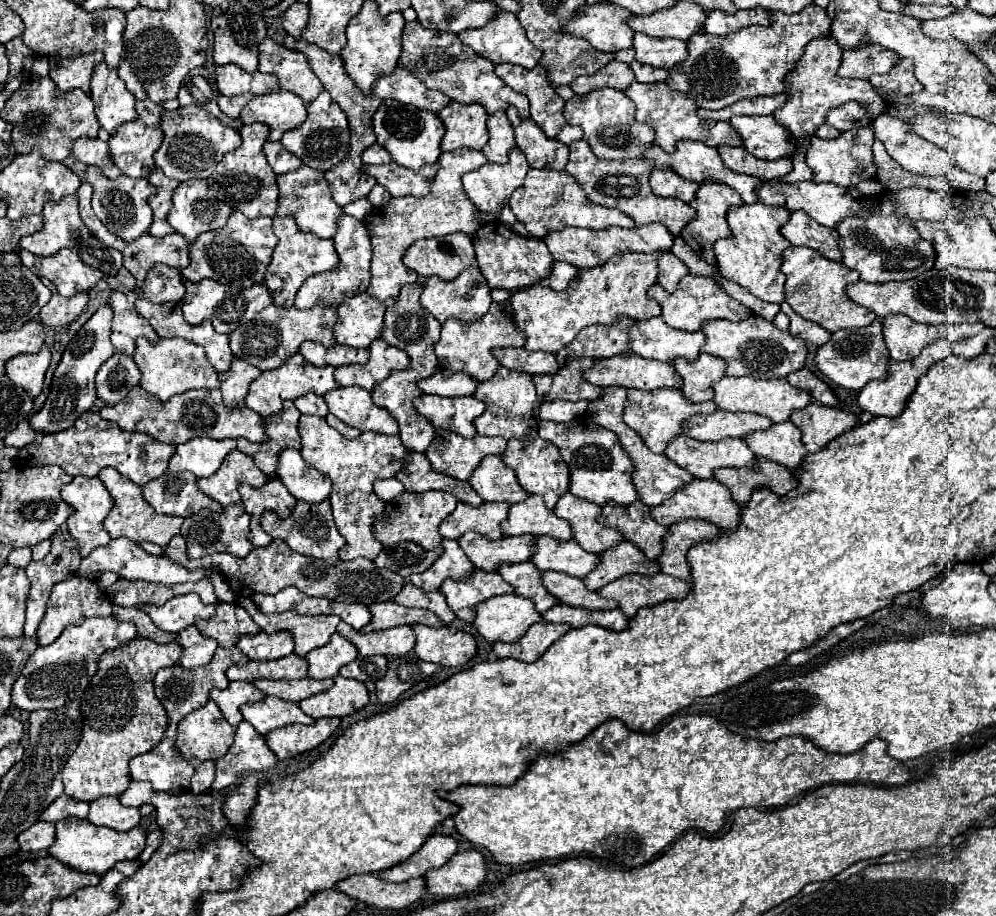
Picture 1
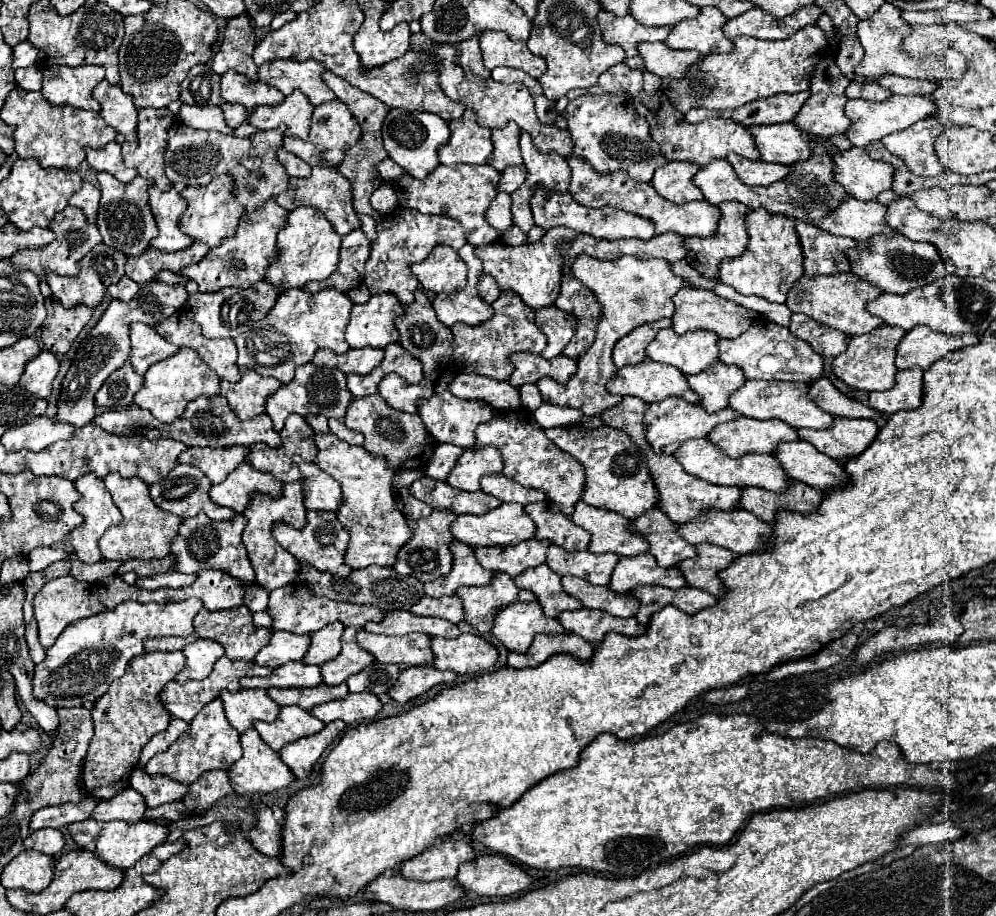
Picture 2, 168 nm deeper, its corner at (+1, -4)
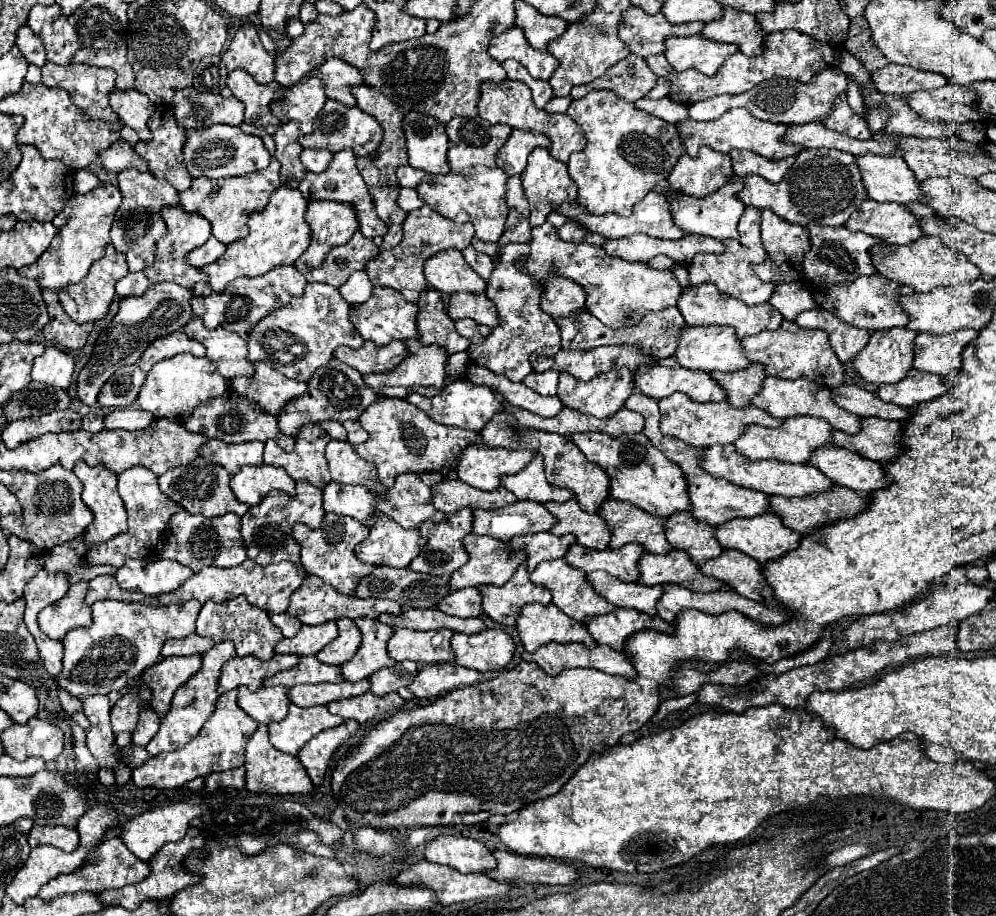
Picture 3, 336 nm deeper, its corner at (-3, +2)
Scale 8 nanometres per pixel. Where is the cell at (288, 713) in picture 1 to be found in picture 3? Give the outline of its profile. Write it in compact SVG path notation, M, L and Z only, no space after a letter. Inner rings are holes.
M290 705L288 715L282 721L272 721L268 725L270 743L282 753L296 755L298 749L314 735L318 735L324 729L336 727L342 721L344 721L342 717L328 713L324 705L314 705L306 709L298 705Z

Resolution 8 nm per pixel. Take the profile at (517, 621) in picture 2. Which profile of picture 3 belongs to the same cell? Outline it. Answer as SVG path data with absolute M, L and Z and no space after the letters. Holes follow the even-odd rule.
M528 603L522 607L516 619L516 631L526 651L534 653L540 645L556 641L556 643L584 643L586 647L594 647L596 641L590 637L586 627L566 613L562 613L556 605L540 605Z

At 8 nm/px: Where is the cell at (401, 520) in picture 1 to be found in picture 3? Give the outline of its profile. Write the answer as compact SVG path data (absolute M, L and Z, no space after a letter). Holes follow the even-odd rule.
M458 509L456 513L446 515L446 519L440 523L424 521L418 527L418 531L422 537L428 539L428 543L422 547L422 551L408 565L412 571L430 573L430 575L450 575L452 571L460 569L468 561L468 555L466 555L460 539L472 531L472 509Z

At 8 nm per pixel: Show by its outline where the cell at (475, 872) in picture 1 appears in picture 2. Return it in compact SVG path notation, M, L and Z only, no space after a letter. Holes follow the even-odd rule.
M500 855L478 857L476 863L464 863L456 881L472 893L486 897L508 897L530 889L534 879L512 861Z

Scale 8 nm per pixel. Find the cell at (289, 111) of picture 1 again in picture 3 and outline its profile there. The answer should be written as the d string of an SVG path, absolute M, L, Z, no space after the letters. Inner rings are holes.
M308 77L288 87L282 99L272 101L270 111L280 119L280 123L298 121L300 133L306 135L312 133L312 121L324 103L326 95L322 83L316 77Z

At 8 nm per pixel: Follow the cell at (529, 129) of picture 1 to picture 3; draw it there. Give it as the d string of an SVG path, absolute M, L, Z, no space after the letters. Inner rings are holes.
M536 147L530 157L528 157L528 167L522 173L522 187L526 193L526 199L530 203L530 225L538 227L542 223L546 223L546 217L552 209L552 205L560 205L564 201L576 201L576 185L568 175L566 163L560 163L556 159L550 157L546 147Z

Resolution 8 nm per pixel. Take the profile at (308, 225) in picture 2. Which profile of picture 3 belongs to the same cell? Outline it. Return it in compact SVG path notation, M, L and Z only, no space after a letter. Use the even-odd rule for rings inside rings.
M310 201L306 221L310 225L312 239L308 249L294 263L300 273L322 267L330 249L350 241L350 237L358 231L354 209L336 201Z

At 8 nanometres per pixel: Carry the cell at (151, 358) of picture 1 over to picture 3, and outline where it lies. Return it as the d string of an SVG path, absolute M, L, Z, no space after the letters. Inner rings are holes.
M180 353L170 359L164 359L156 363L140 389L138 405L144 411L150 411L156 419L164 417L168 421L182 421L190 417L196 405L222 395L228 389L228 379L222 377L214 363L208 361L208 357L194 357L190 353Z

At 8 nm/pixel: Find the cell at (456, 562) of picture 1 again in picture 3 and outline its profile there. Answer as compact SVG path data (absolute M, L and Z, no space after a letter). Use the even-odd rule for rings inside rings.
M466 535L462 545L468 553L468 563L450 575L450 589L478 587L478 585L504 585L524 561L524 553L514 553L494 537Z

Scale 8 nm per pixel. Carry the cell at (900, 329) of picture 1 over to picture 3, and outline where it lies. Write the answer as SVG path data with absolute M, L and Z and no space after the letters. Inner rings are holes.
M960 329L956 333L934 335L934 333L918 333L914 339L914 369L936 373L936 375L952 375L962 367L962 349L976 339L978 331Z

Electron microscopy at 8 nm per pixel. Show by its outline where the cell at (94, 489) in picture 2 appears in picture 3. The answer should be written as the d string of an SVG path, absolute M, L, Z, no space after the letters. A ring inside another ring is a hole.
M78 461L78 465L74 465L74 473L84 483L82 501L94 513L94 521L84 531L86 549L92 549L92 545L98 545L98 543L106 543L108 539L112 539L112 537L116 537L120 533L126 533L126 529L128 529L126 509L124 509L124 503L122 503L122 499L120 499L120 495L116 491L116 475L110 473L108 469L102 469L102 467L90 467L84 461Z

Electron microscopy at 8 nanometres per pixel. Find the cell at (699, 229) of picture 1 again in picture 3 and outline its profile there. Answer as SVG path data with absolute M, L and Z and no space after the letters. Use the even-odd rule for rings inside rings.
M746 207L740 223L738 223L738 239L726 239L724 243L724 253L712 255L712 253L698 253L694 257L694 265L688 267L690 271L690 285L698 283L714 283L722 293L736 297L748 305L758 305L766 303L774 291L774 283L762 283L756 273L752 271L752 263L762 263L766 259L766 251L760 241L760 209L756 207Z

